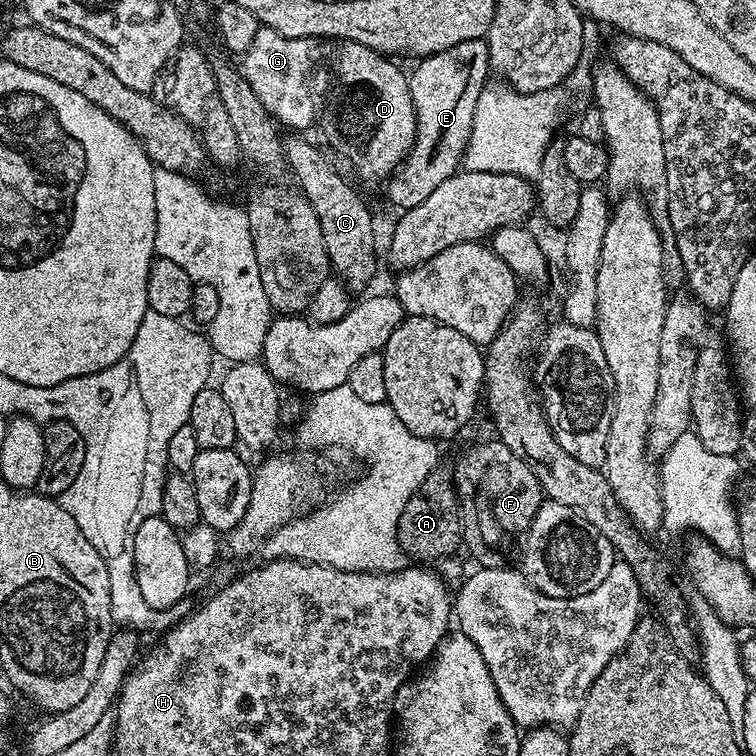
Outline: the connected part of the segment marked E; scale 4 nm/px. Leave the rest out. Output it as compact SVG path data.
M488 41L458 42L458 46L425 56L417 64L420 65L408 76L410 98L416 111L416 137L404 163L386 181L388 200L399 210L426 202L431 192L442 186L446 178L455 176L461 167L476 103L484 93L484 79L490 76Z

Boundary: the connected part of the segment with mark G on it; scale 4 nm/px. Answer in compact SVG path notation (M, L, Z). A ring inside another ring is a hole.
M261 26L254 34L254 42L250 42L250 50L242 53L242 71L246 82L250 82L250 90L258 94L258 102L266 106L277 125L297 128L300 134L307 133L304 131L316 120L316 104L308 93L308 75L320 56L320 47L319 40L286 38L278 30Z

